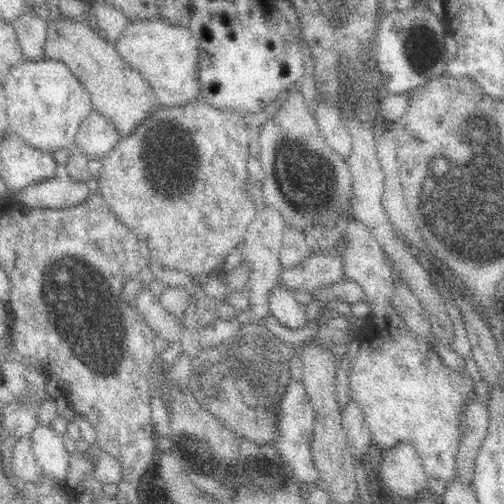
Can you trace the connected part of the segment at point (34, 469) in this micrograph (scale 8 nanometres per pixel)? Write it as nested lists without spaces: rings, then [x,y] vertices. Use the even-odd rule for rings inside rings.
[[[23,439],[14,446],[12,454],[12,473],[22,485],[38,485],[43,480],[43,473],[36,465],[30,439]]]

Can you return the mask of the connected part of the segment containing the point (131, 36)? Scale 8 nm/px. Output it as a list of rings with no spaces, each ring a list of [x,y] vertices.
[[[161,18],[129,21],[116,42],[118,56],[140,72],[150,88],[150,96],[170,107],[185,105],[199,94],[197,48],[197,40],[187,26],[172,25]]]

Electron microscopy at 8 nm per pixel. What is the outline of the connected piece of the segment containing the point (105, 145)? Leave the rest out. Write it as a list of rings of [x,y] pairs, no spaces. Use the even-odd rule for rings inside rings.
[[[92,110],[90,116],[78,128],[74,147],[82,148],[88,154],[88,160],[101,161],[116,148],[121,137],[114,121]]]

